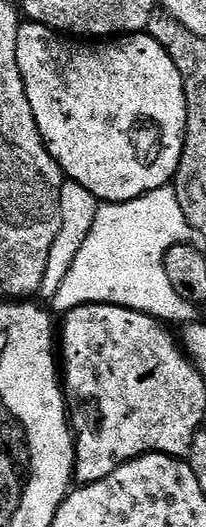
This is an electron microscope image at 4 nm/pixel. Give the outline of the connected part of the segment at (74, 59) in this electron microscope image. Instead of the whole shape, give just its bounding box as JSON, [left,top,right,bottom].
[16,22,190,204]

